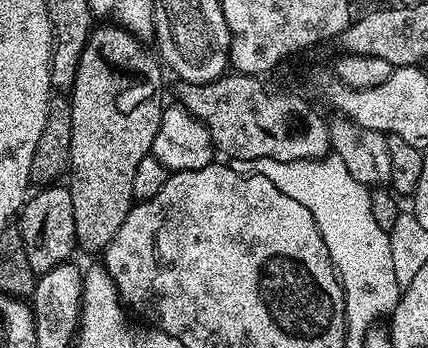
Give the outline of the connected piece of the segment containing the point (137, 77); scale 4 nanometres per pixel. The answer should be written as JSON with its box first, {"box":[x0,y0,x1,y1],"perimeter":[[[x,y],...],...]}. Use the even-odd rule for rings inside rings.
{"box":[67,24,167,252],"perimeter":[[[101,24],[89,35],[87,44],[79,56],[75,80],[71,87],[71,152],[67,167],[67,185],[71,192],[71,204],[75,208],[75,236],[83,251],[103,252],[115,240],[129,209],[135,204],[133,181],[143,159],[150,157],[155,144],[155,132],[159,132],[159,120],[167,105],[161,99],[165,90],[165,78],[161,75],[162,63],[142,39],[121,26]]]}

